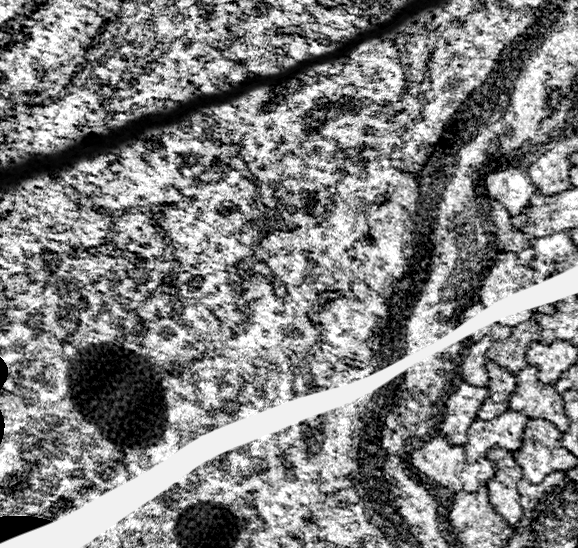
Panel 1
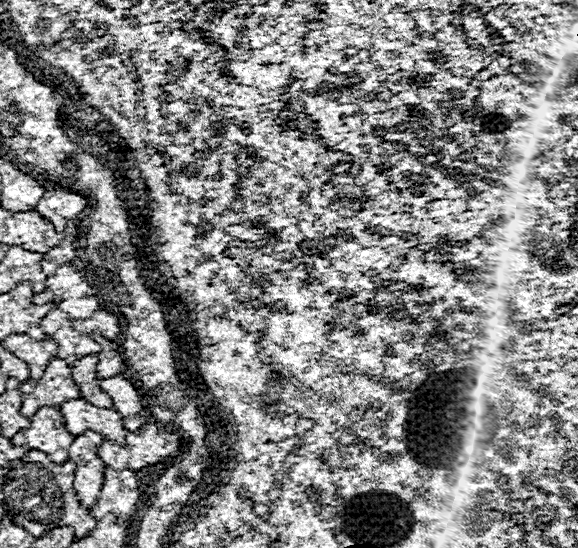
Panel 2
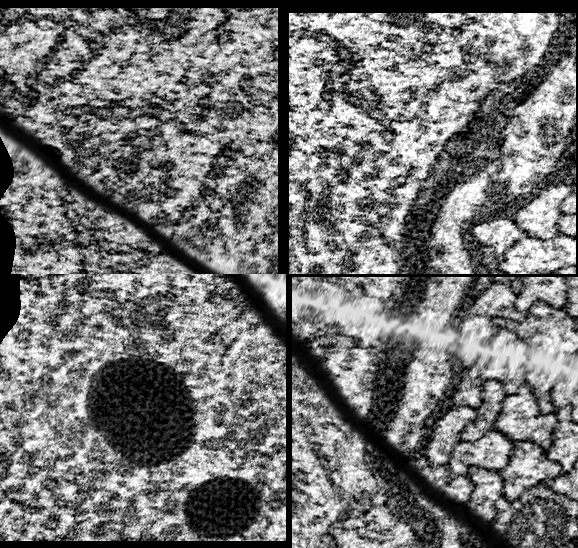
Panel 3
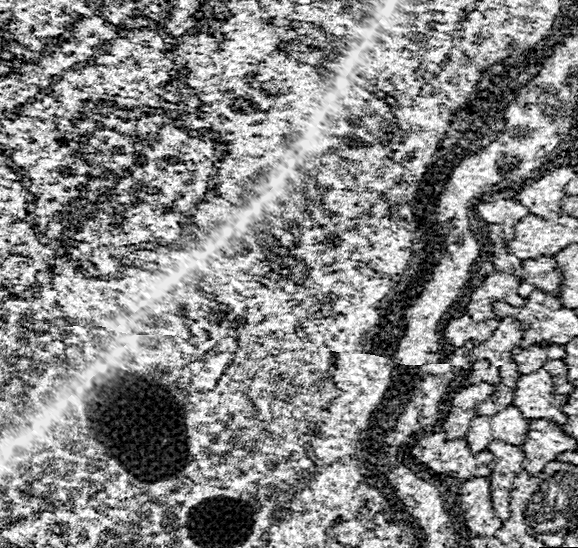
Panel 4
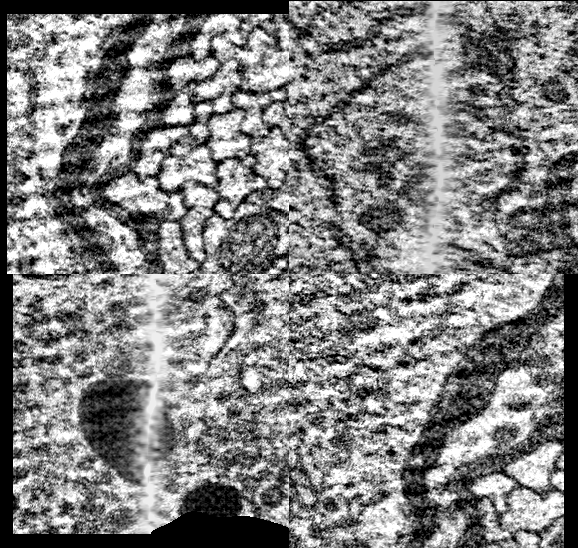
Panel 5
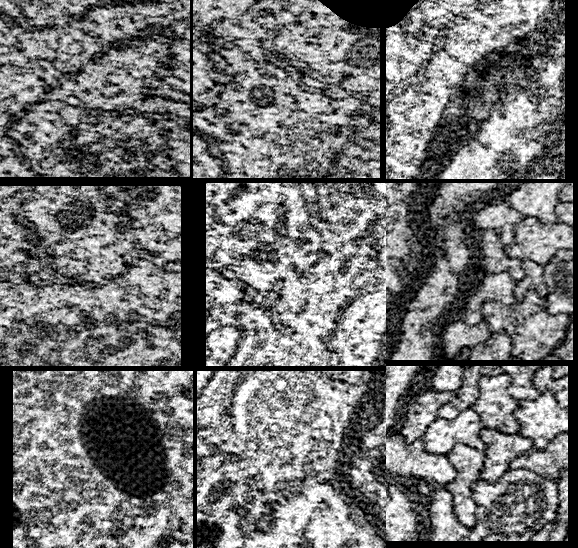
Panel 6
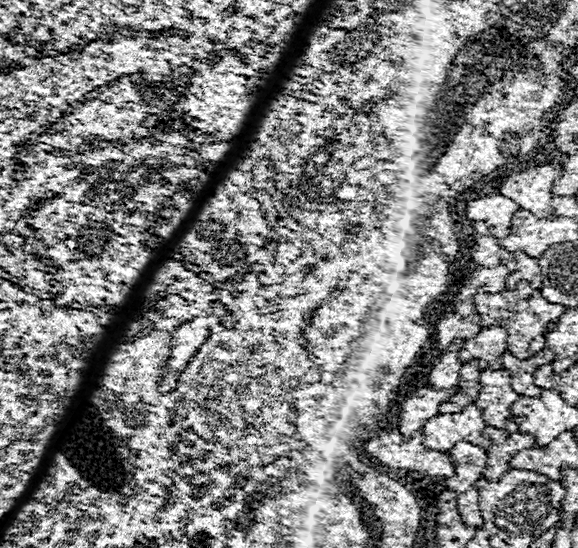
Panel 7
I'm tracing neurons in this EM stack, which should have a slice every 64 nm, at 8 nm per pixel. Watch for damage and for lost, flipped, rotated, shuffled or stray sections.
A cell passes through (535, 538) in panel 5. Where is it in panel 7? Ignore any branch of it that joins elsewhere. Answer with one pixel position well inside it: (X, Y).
(528, 269)

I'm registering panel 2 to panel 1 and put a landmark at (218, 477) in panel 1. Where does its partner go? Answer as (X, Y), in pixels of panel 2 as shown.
(363, 468)

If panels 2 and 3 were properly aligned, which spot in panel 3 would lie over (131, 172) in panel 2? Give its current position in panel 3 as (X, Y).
(429, 201)

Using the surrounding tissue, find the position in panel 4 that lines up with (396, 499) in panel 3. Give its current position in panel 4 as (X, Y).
(390, 503)

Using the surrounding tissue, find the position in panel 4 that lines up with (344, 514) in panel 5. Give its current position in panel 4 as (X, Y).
(350, 242)

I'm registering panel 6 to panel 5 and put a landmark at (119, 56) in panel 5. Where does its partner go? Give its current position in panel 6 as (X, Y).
(396, 318)

